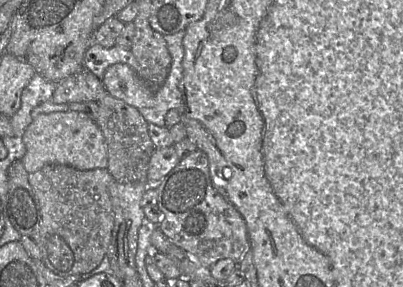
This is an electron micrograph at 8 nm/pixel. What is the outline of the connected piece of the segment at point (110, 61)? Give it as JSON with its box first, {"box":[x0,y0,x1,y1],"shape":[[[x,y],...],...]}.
{"box":[84,42,139,80],"shape":[[[93,42],[86,50],[84,56],[84,68],[92,72],[100,80],[103,78],[106,69],[116,63],[125,63],[137,73],[139,71],[139,63],[131,49],[125,49],[118,45],[105,48]]]}

